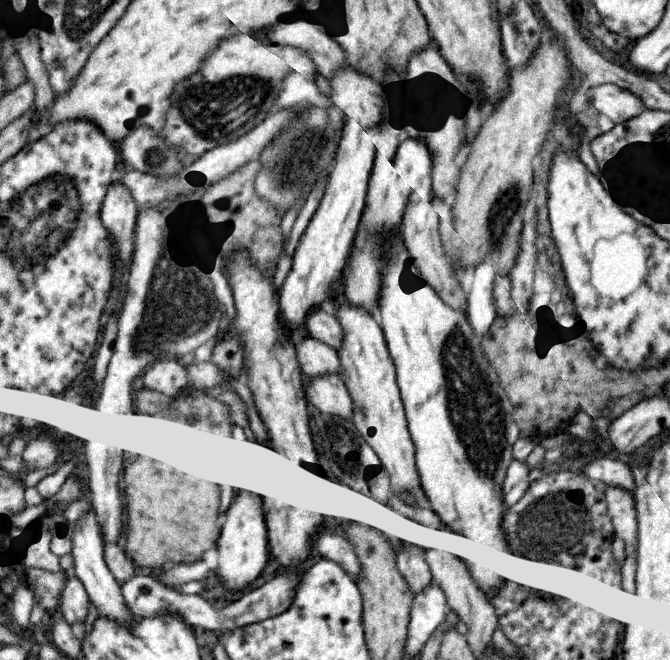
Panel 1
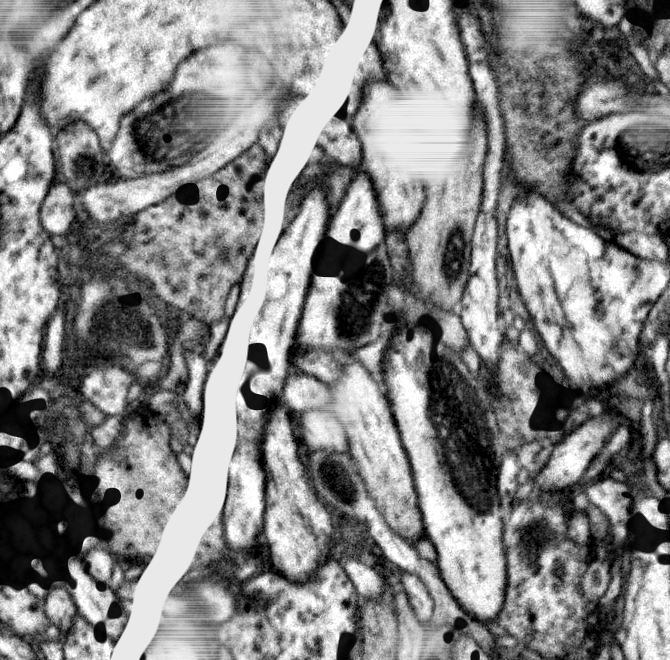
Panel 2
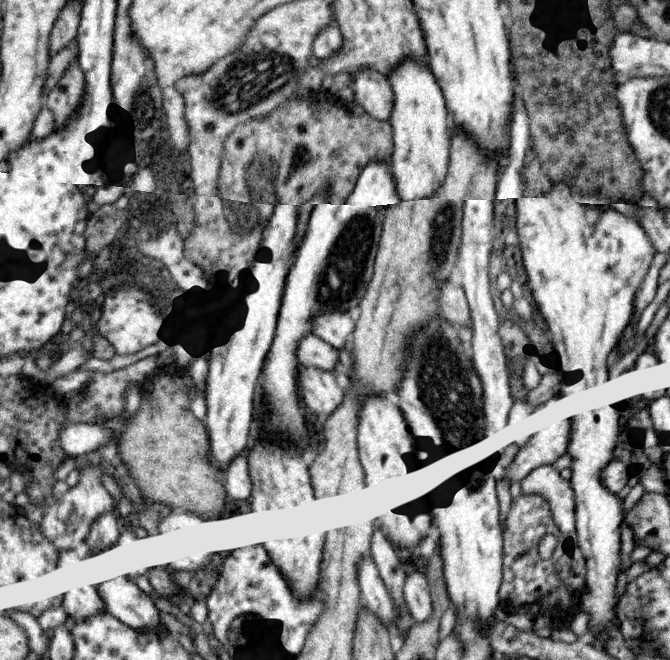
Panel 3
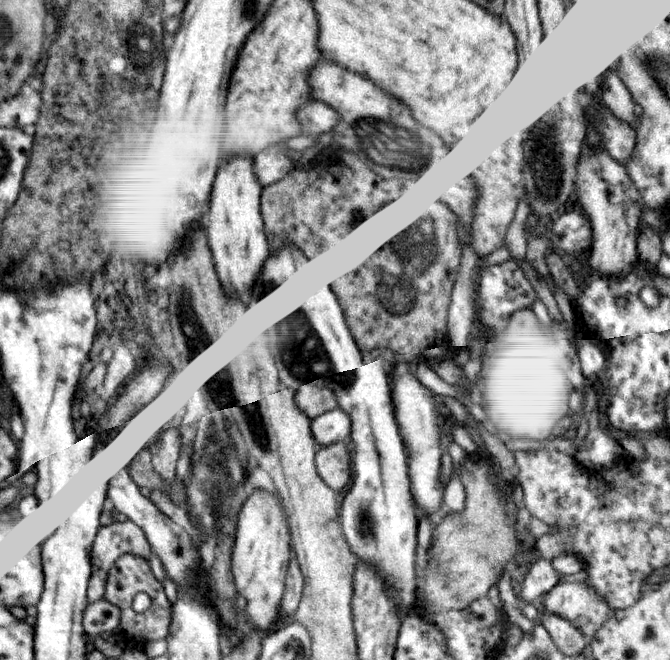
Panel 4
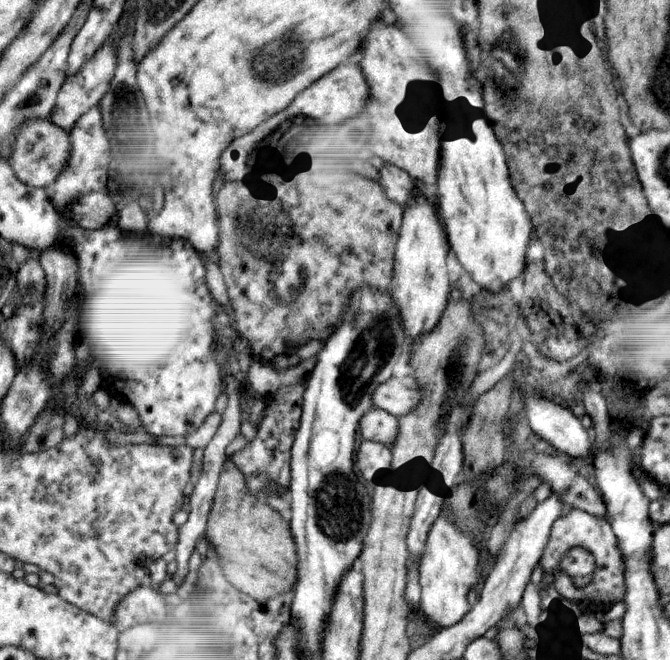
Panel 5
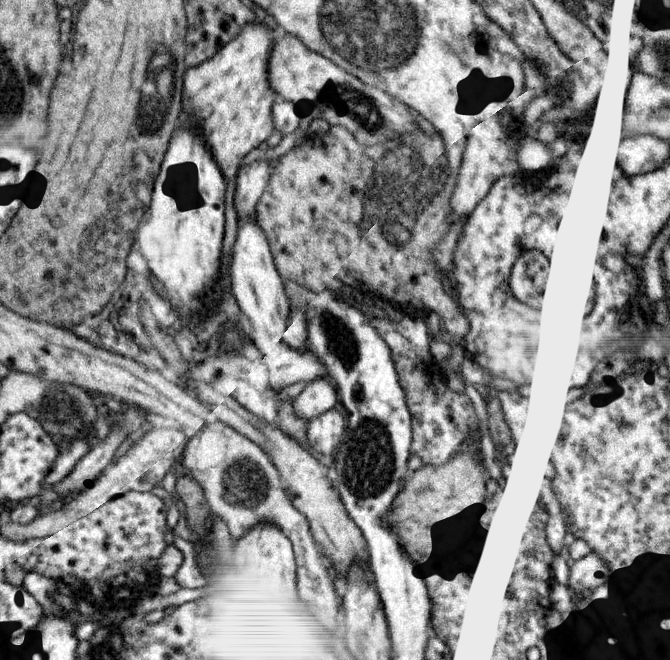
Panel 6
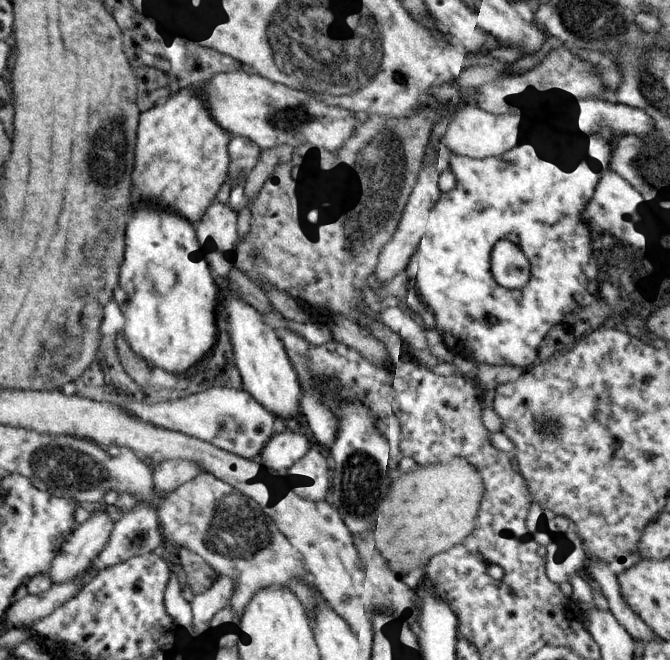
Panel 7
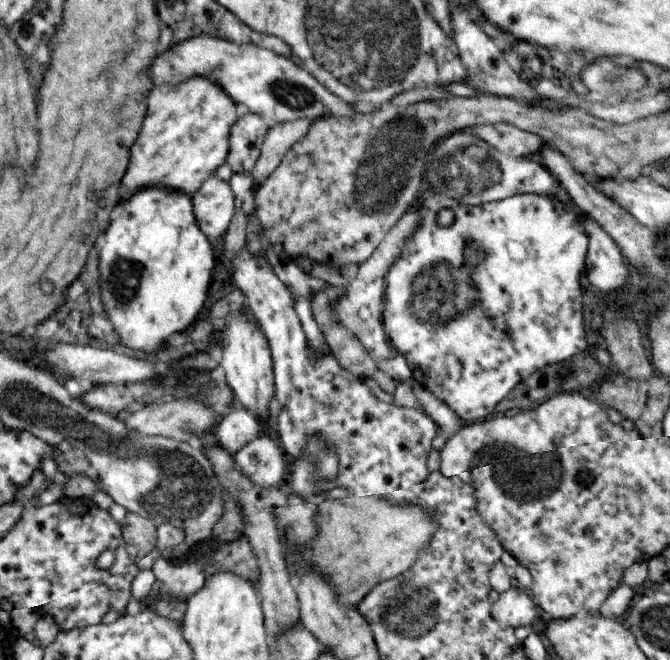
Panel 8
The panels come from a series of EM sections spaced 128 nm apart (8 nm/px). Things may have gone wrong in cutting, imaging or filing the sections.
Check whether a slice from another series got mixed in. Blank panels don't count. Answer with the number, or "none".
none

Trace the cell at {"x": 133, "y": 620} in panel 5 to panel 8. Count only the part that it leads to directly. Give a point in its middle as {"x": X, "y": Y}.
{"x": 514, "y": 609}

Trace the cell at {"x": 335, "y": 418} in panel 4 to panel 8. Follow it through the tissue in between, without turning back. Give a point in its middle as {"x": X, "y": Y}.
{"x": 235, "y": 431}

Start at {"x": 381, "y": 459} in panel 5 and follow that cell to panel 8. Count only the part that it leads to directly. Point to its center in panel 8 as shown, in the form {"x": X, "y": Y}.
{"x": 262, "y": 461}

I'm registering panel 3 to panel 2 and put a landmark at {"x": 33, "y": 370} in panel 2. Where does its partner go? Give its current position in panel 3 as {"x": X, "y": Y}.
{"x": 63, "y": 318}

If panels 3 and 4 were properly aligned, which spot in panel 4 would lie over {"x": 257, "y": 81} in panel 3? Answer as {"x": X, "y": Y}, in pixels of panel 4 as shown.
{"x": 403, "y": 145}

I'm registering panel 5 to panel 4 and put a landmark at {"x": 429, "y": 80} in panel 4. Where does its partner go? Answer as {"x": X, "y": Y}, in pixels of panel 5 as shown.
{"x": 232, "y": 82}

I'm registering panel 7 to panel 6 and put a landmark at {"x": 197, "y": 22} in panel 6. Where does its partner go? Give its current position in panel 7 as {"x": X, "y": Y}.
{"x": 140, "y": 63}

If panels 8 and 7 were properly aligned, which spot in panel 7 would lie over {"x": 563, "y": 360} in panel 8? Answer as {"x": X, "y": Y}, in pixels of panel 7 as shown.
{"x": 593, "y": 301}

